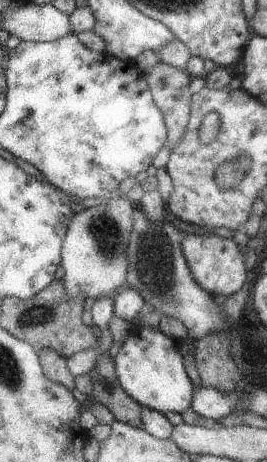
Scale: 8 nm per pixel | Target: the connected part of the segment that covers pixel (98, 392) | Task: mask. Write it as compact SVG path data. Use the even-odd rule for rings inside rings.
M98 350L93 368L87 373L91 379L90 399L109 410L114 420L142 428L140 423L141 407L130 399L119 386L112 359L107 352Z

